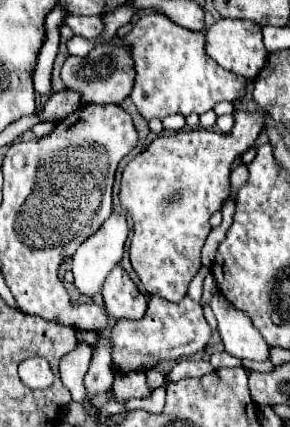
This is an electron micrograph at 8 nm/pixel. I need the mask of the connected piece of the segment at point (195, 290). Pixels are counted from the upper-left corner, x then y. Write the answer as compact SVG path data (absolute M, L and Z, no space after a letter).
M201 267L199 269L199 273L197 273L197 277L193 277L193 281L191 281L191 285L189 285L189 295L191 295L191 299L195 301L195 303L201 303L201 289L203 289L203 279L205 279L205 275L209 273L209 269L205 269L205 267Z

